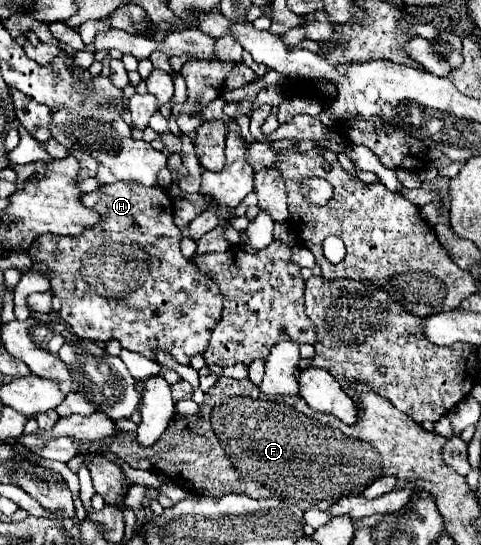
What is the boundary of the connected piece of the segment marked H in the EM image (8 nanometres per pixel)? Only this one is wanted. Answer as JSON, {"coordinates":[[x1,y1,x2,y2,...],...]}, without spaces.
{"coordinates":[[115,182,115,184,103,184,99,186,95,192,89,194,81,194,81,204,95,210,101,216,101,222,93,228,85,228,81,234,77,236,55,236,55,234,43,234,35,240,35,244,27,250,27,254,33,260,33,272,41,272,45,276,49,276,51,280,51,290,53,294,61,300,61,318,71,326,73,334,77,334,83,340,101,340,101,342,109,342,111,338,119,340,123,348,143,354,147,358,153,358,155,350,163,348,167,350,175,360,179,360,179,364,189,364,191,356,201,354,211,338,211,330,213,326,219,322,221,318,221,296,219,296,219,288,215,288,213,280,203,278,203,274,181,254,179,250,179,242,181,242,181,230,175,226,173,222,173,200,171,196,163,190,163,188,147,188,143,184,135,184,135,182]]}

